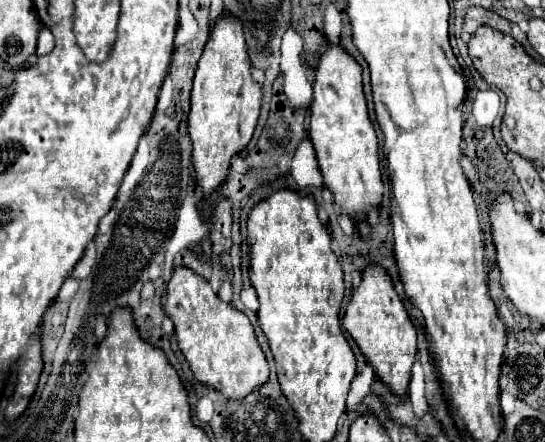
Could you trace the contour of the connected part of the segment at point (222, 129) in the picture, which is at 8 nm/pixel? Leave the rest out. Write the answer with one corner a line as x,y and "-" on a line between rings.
220,16
198,62
192,88
188,132
192,140
192,164
202,198
210,198
226,180
230,160
252,140
260,114
260,84
252,80
242,24
232,16

